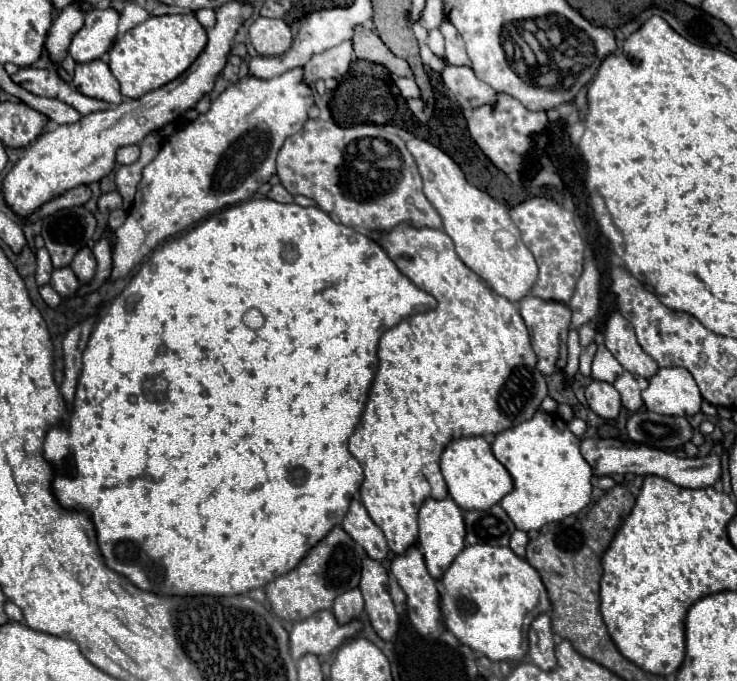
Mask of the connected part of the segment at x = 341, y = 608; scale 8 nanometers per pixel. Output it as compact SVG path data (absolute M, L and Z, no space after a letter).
M355 587L351 591L345 591L343 595L337 595L335 605L333 605L333 613L339 623L347 623L363 613L363 605L365 605L365 601L363 601L361 589Z

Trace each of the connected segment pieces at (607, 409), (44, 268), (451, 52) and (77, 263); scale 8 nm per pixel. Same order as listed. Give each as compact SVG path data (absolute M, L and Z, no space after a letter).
M591 381L591 385L585 389L585 399L591 411L603 419L615 419L619 415L621 397L611 383Z
M39 249L37 251L37 285L45 285L49 283L51 279L51 271L53 271L53 265L51 265L51 259L49 259L49 253L45 249Z
M443 21L439 25L439 31L445 37L445 57L449 59L449 63L469 65L469 57L465 53L465 45L463 45L459 31L455 31L455 27L451 27L451 23L447 23L447 21Z
M83 247L75 259L71 261L71 269L75 271L77 279L83 281L83 283L89 283L95 275L95 267L97 267L97 261L95 261L95 255L89 247Z

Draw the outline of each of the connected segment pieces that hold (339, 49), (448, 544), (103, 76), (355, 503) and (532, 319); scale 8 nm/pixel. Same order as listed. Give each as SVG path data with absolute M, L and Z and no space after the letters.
M343 41L341 45L327 49L325 53L313 55L313 59L303 67L303 81L307 85L313 85L319 79L341 79L349 69L351 55L351 41Z
M425 499L419 509L419 547L423 551L427 569L433 579L441 579L445 567L453 563L459 551L465 547L465 523L461 507L453 499Z
M95 59L91 63L79 63L75 67L73 87L87 97L95 97L107 103L119 105L123 101L117 79L111 75L109 65L101 59Z
M359 499L351 501L351 507L343 519L343 529L367 551L367 555L375 561L383 561L389 555L387 539L383 531L373 523L367 509Z
M527 295L519 301L519 313L531 333L531 345L537 355L537 369L543 375L561 371L565 367L565 359L567 359L567 333L569 333L569 323L571 323L571 309L563 303L543 301L539 297Z

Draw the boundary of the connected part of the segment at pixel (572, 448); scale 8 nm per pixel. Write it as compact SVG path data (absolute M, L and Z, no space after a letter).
M539 409L531 419L497 433L491 449L513 479L513 491L501 499L501 507L517 529L533 531L545 523L561 521L591 501L593 471L579 453L579 439L559 415Z

